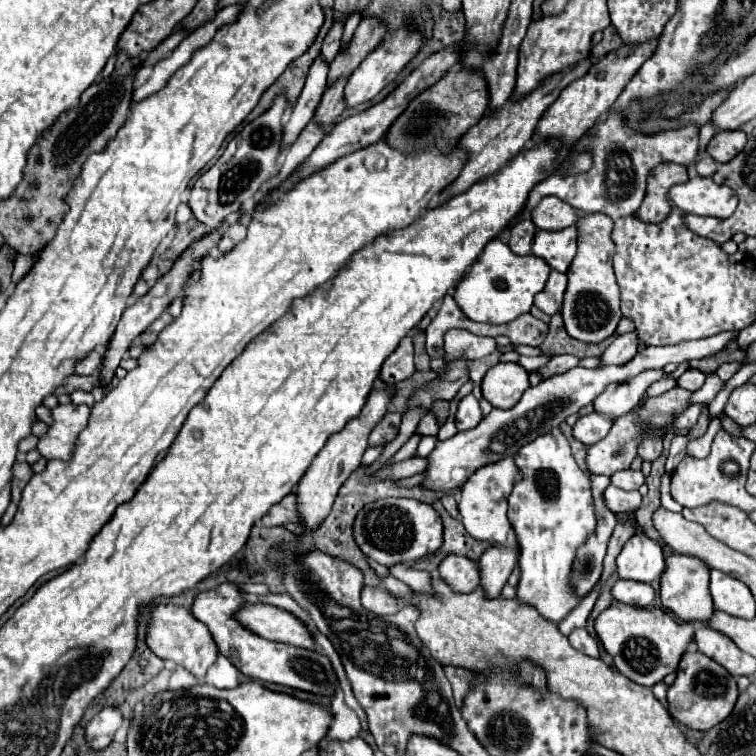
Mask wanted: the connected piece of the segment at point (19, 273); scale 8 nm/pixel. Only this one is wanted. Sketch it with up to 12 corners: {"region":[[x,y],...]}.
{"region":[[18,255],[12,275],[12,285],[26,275],[38,259],[36,255]]}

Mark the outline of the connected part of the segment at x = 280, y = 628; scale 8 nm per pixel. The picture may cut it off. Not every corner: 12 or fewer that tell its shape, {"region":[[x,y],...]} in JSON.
{"region":[[246,603],[234,619],[252,633],[312,649],[312,635],[292,613]]}

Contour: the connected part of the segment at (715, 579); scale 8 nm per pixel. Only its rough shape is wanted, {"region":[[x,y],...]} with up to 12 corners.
{"region":[[714,569],[710,595],[716,609],[754,617],[754,597],[738,579]]}

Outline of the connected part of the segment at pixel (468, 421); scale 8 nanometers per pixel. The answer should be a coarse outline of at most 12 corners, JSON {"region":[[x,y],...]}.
{"region":[[470,393],[458,405],[458,431],[482,421],[478,399]]}

